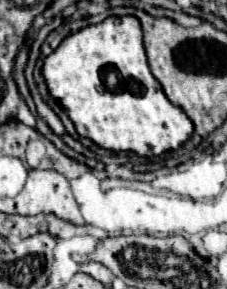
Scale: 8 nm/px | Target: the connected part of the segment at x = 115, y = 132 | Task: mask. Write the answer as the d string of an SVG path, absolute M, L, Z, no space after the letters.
M110 16L100 24L86 26L66 36L60 46L46 56L42 76L50 96L60 102L68 118L74 122L76 132L84 138L90 138L100 148L130 150L140 156L160 156L166 150L180 148L194 132L190 118L186 118L186 114L166 98L160 82L152 76L142 44L142 28L134 16Z

